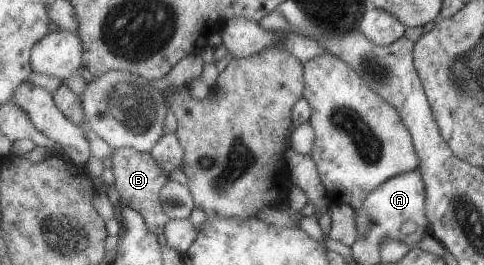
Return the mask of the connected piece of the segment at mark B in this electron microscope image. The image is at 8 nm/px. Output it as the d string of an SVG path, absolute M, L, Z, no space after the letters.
M115 148L107 161L111 165L115 182L114 185L120 195L121 203L128 205L131 209L137 210L143 215L147 229L155 235L163 235L165 233L165 224L169 221L169 217L163 211L159 196L161 189L167 183L168 177L163 175L163 171L159 169L159 165L155 163L155 159L150 152L141 153L133 148Z

